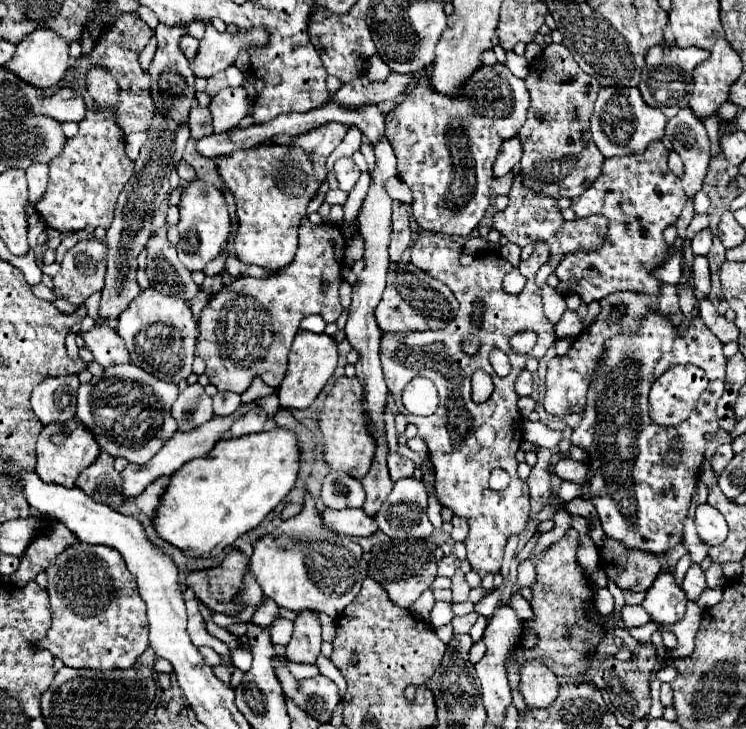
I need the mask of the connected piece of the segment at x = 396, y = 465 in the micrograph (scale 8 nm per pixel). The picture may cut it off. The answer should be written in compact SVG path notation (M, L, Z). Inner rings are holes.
M390 454L388 456L388 470L390 470L390 478L396 482L400 478L410 478L416 470L416 464L410 458L404 458L400 454Z

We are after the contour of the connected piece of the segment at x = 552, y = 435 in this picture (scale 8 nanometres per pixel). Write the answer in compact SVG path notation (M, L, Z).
M530 420L522 421L522 439L538 446L554 448L562 440L562 432L550 430L542 422L532 422Z

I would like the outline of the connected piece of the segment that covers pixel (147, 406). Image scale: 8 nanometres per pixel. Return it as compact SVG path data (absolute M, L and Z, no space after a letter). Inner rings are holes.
M136 364L106 368L102 376L78 388L76 418L88 426L100 450L110 456L126 458L134 464L146 464L178 430L172 418L172 404L178 398L178 388L158 380L156 376L140 370Z

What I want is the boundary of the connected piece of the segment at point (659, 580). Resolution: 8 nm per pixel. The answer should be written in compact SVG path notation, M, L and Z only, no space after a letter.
M660 572L646 592L642 608L654 622L680 622L688 604L686 592L676 584L672 572Z

